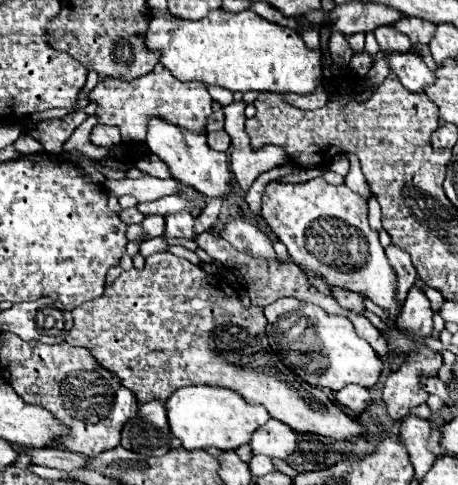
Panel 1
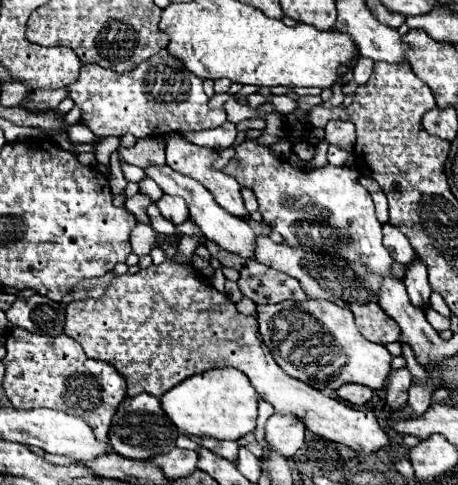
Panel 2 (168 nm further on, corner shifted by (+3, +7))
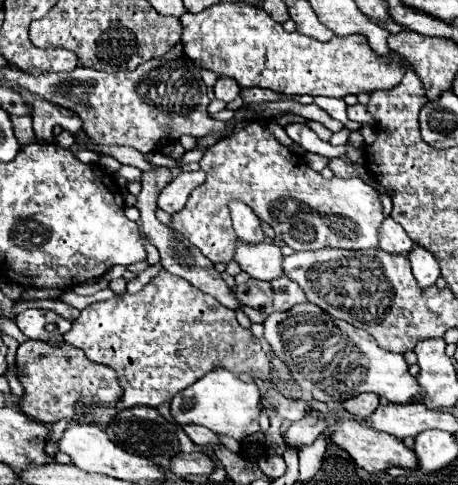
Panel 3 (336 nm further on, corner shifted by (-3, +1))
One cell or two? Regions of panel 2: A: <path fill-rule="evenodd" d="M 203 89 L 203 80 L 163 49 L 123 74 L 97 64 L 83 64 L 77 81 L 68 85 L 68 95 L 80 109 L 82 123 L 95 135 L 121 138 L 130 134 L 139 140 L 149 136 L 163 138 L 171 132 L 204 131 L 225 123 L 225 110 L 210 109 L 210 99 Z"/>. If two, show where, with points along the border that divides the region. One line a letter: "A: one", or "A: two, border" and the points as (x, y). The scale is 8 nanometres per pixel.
A: one

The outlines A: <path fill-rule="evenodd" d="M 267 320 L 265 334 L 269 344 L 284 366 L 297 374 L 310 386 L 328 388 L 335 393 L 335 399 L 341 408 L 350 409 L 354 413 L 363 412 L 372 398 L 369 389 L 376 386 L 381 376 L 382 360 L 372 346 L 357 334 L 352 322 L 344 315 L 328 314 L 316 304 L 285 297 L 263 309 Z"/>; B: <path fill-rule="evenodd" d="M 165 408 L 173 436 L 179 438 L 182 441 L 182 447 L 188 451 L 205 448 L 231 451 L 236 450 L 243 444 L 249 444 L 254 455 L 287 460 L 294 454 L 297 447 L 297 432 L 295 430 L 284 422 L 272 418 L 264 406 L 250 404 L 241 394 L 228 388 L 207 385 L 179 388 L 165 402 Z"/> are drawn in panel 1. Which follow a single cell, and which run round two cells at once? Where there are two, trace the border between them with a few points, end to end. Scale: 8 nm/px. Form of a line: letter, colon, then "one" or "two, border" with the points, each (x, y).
A: two, border (368, 389), (361, 385), (348, 384), (335, 393)
B: two, border (271, 417), (251, 435), (248, 440), (249, 443)

